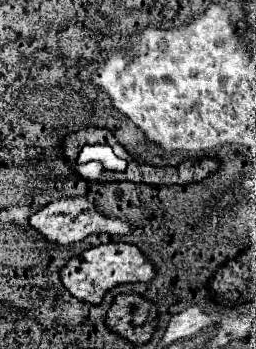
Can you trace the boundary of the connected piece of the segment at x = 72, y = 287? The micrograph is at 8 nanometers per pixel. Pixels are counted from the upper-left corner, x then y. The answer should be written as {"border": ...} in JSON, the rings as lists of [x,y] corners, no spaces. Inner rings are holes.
{"border":[[[107,243],[99,247],[91,247],[81,255],[73,257],[61,269],[63,287],[79,301],[89,305],[101,305],[105,293],[123,283],[147,283],[155,277],[155,267],[143,257],[143,253],[129,243]]]}

